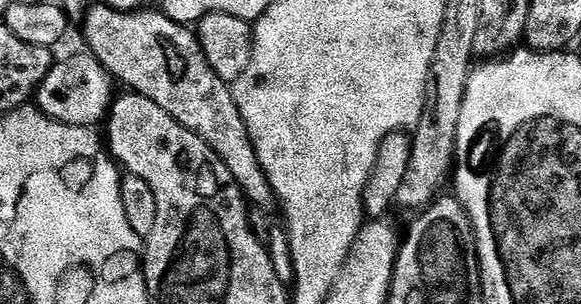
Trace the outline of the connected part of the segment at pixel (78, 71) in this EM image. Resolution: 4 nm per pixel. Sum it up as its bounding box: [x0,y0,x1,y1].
[35,51,115,127]

